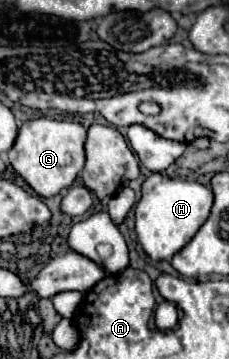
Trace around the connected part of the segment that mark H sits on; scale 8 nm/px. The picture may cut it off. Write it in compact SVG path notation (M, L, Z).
M163 174L149 176L143 182L141 194L143 196L135 208L135 232L145 254L155 262L169 260L173 254L177 254L203 226L213 204L213 192L209 186L179 178L167 178Z

